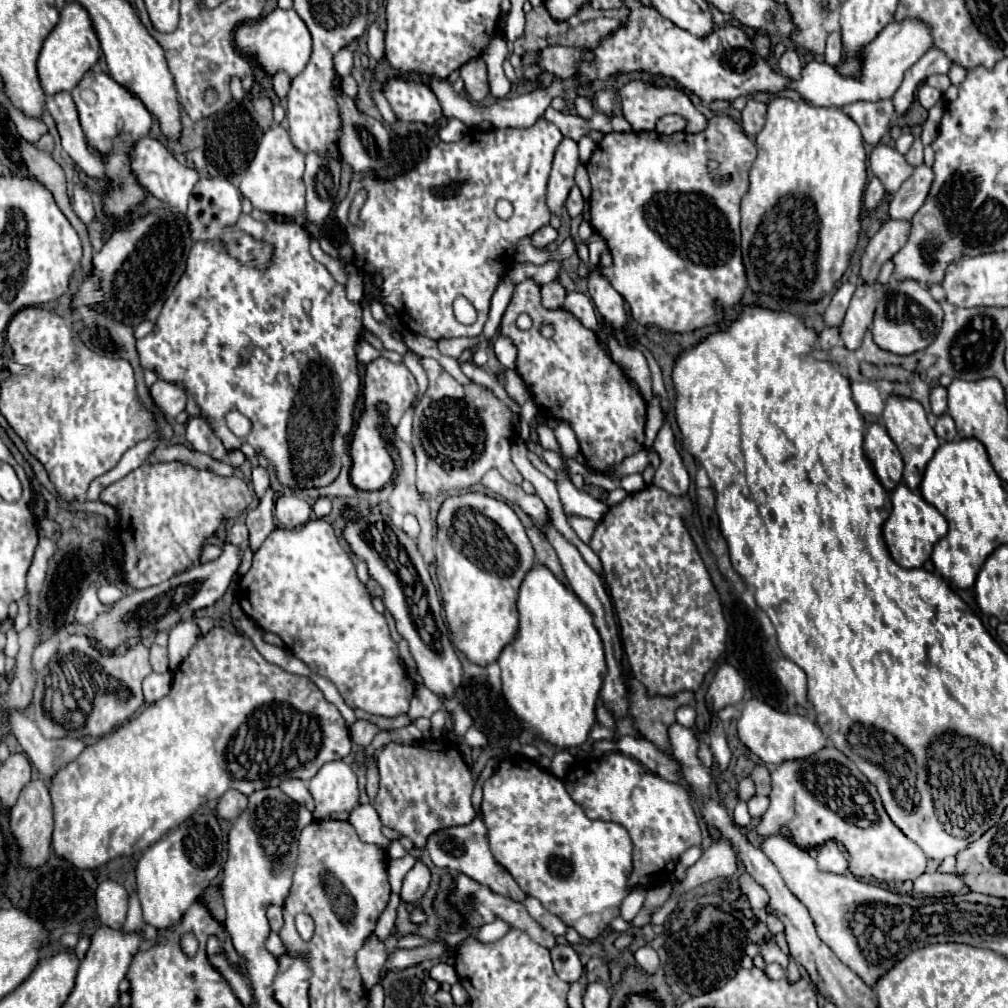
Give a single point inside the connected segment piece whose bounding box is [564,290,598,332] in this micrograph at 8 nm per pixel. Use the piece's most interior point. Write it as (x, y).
(579, 303)

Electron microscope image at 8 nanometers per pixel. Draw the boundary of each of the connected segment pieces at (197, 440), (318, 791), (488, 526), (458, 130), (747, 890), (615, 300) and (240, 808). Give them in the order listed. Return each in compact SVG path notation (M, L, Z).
M190 418L186 424L186 440L196 452L208 454L214 460L224 460L228 450L224 444L216 438L216 434L210 430L210 426L202 418Z
M344 760L324 764L308 782L308 790L316 804L312 812L316 820L326 820L332 812L350 812L360 804L358 778Z
M464 492L446 498L438 510L436 524L436 578L440 584L446 620L452 632L452 644L470 662L478 666L488 666L498 660L502 648L516 636L518 588L524 574L536 564L532 544L516 512L506 502L486 496L484 492Z
M448 120L448 124L438 132L438 136L444 140L444 142L456 142L464 136L464 130L468 126L462 122L462 120Z
M742 874L742 876L740 876L740 890L742 890L742 894L748 896L752 910L766 908L768 902L770 902L768 892L766 892L762 886L758 886L752 878L748 878L748 874Z
M596 268L588 272L588 292L600 312L600 316L610 322L616 330L626 326L626 310L622 296L612 288L608 278Z
M228 790L218 802L218 814L220 814L220 818L234 822L246 810L246 806L248 806L246 794L242 794L238 790Z

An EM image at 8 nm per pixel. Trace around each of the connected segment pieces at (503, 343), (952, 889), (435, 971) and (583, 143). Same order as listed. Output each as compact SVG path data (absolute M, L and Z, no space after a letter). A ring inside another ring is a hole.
M498 336L494 340L494 350L496 350L496 358L500 360L500 364L504 368L514 368L516 362L516 348L512 346L512 342L508 342L508 338Z
M924 872L920 878L914 880L914 892L922 894L922 896L952 896L966 890L966 884L962 880L960 874L950 872L950 874L942 874L942 872Z
M434 966L434 968L430 970L430 976L432 976L434 980L438 980L440 984L442 984L442 982L448 982L448 984L456 984L456 982L458 982L458 976L456 976L454 970L450 970L450 966Z
M580 138L578 140L578 148L580 148L580 162L586 164L588 158L592 156L592 150L596 148L596 144L592 142L592 138Z

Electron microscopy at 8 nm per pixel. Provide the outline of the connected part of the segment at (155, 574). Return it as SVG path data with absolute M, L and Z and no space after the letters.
M142 464L126 478L108 486L100 500L122 510L118 534L124 546L126 586L148 588L162 584L190 568L206 538L220 527L222 518L234 518L246 510L254 494L249 484L236 476L216 476L188 464Z

